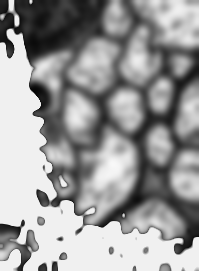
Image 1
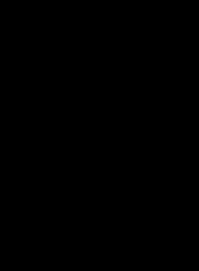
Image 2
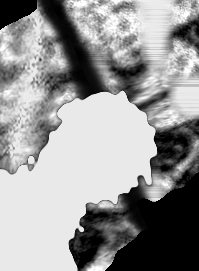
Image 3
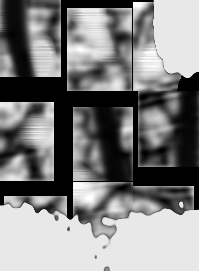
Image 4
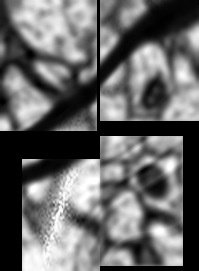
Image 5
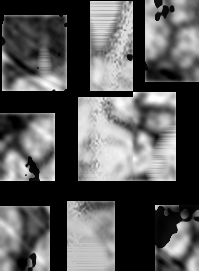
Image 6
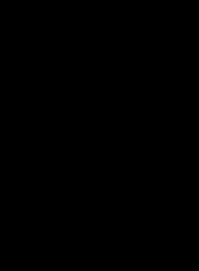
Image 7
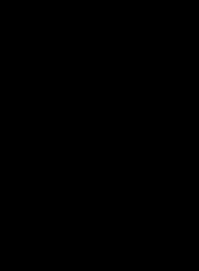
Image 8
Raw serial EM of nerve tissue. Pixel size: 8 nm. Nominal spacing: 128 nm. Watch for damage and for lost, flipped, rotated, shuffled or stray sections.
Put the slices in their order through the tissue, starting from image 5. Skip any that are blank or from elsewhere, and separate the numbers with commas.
5, 1, 3, 6, 4

